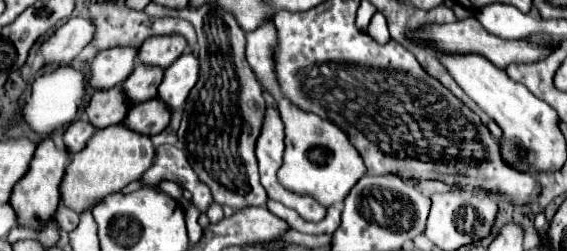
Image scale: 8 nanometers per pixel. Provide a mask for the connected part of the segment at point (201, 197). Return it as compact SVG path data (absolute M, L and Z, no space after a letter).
M161 145L157 147L157 157L153 165L147 169L147 173L141 177L141 183L145 187L159 187L161 181L175 181L183 185L191 195L193 203L201 209L207 211L207 207L213 203L211 191L199 177L193 173L185 153L177 149L175 145Z

